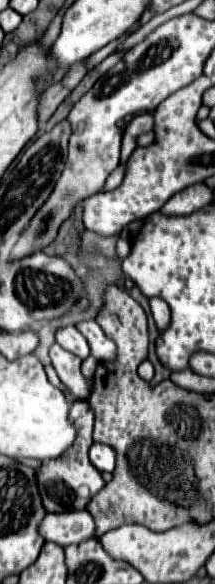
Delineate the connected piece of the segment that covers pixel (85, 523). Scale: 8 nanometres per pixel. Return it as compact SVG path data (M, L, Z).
M71 510L65 514L47 514L41 526L43 538L61 546L79 544L95 536L95 520L87 510Z

